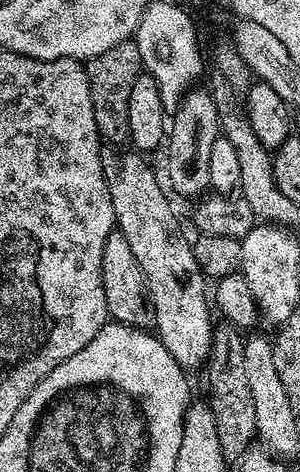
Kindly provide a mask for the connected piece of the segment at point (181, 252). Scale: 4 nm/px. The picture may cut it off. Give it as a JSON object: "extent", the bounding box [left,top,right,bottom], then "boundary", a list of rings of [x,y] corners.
{"extent":[101,145,213,373],"boundary":[[[107,145],[101,150],[101,165],[109,185],[117,229],[125,233],[125,241],[129,241],[129,249],[133,249],[133,257],[137,257],[137,265],[141,265],[147,278],[147,293],[155,311],[154,330],[173,361],[184,371],[194,373],[208,362],[211,354],[213,311],[207,308],[209,283],[197,265],[194,246],[189,239],[187,243],[179,228],[179,219],[167,200],[164,184],[161,179],[159,184],[154,169],[143,159],[146,158],[142,154],[131,149]]]}

